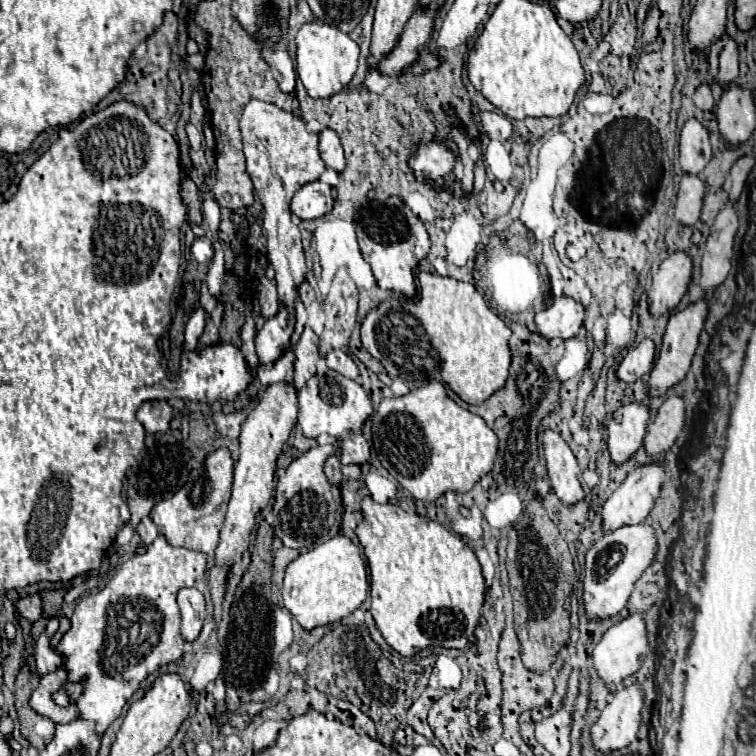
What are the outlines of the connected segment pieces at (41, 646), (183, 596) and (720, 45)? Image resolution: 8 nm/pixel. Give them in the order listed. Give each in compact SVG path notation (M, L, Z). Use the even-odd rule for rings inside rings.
M50 619L46 631L38 637L36 645L34 645L34 665L36 665L36 673L38 675L46 675L56 671L62 665L62 659L50 649L50 637L56 633L58 629L58 619Z
M192 587L192 589L180 589L178 593L178 605L180 605L180 637L184 641L194 641L200 635L206 607L204 607L204 595Z
M722 35L710 47L710 73L718 83L728 83L738 77L738 43L730 35Z

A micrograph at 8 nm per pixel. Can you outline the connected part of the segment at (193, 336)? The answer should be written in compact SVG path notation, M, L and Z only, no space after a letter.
M198 307L194 311L194 315L188 319L186 323L186 341L184 341L184 349L192 351L198 345L198 339L204 331L204 323L206 323L206 311L202 307Z

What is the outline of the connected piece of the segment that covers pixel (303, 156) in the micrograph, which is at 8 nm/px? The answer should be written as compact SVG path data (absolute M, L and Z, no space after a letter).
M252 99L242 113L240 119L242 139L244 139L244 155L246 155L246 169L254 183L254 189L264 205L264 231L268 239L268 261L276 271L278 295L284 307L290 311L296 303L296 285L306 279L306 259L300 243L300 229L292 221L290 201L294 193L310 183L316 181L324 171L326 165L320 159L318 151L318 135L306 131L304 119L296 117L294 113L286 113L272 103L264 103Z

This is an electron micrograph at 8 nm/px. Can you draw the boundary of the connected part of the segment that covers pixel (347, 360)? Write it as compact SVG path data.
M332 351L326 355L326 363L330 369L338 371L340 375L348 377L348 379L358 379L360 371L358 371L358 365L352 361L352 357L344 351Z

